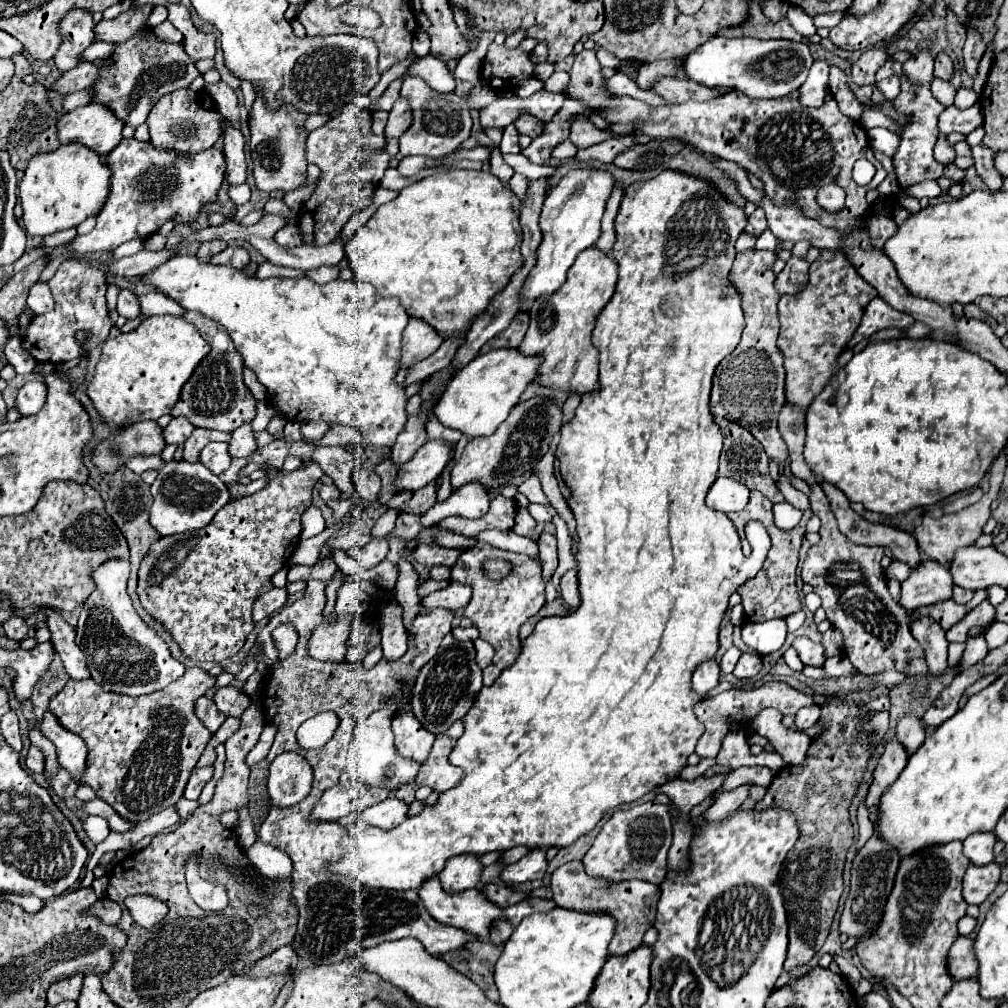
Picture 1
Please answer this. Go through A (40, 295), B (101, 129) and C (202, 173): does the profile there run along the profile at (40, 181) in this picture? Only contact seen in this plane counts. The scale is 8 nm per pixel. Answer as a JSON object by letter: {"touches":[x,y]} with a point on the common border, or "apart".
{"A":"apart","B":{"touches":[83,145]},"C":{"touches":[109,190]}}

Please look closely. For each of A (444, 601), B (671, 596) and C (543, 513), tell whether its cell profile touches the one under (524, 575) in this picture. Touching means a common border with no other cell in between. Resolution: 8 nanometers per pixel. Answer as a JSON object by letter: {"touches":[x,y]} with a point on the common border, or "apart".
{"A":{"touches":[467,585]},"B":{"touches":[507,668]},"C":"apart"}

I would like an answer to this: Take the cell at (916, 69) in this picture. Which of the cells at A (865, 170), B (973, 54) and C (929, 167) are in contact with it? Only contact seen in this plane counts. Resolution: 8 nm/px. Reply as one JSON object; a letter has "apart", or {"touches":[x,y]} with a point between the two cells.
{"A":"apart","B":"apart","C":{"touches":[909,80]}}

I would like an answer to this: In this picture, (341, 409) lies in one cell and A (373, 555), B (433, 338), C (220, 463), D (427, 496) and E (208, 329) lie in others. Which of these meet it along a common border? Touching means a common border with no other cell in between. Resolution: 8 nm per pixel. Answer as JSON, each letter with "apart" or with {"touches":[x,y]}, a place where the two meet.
{"A":"apart","B":{"touches":[401,341]},"C":"apart","D":"apart","E":{"touches":[224,330]}}

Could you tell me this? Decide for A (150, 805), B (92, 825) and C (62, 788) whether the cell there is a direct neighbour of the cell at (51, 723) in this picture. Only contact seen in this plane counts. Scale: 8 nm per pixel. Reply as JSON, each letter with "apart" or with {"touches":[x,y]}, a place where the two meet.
{"A":{"touches":[77,735]},"B":"apart","C":{"touches":[70,776]}}

